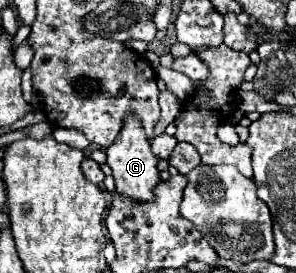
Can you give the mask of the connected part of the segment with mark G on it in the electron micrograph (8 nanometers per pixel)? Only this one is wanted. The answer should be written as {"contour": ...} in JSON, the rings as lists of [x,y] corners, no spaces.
{"contour":[[[126,116],[126,122],[122,122],[122,132],[118,134],[118,140],[106,150],[108,166],[112,168],[114,180],[116,180],[116,192],[130,196],[138,202],[148,202],[154,198],[152,190],[160,182],[160,172],[156,168],[158,158],[150,150],[148,136],[142,128],[142,120],[138,116]]]}

